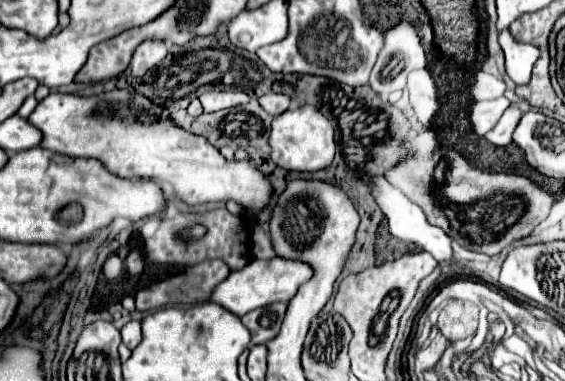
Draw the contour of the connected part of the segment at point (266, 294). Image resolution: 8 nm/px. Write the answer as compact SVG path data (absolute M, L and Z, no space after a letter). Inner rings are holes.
M257 224L251 226L251 254L255 260L251 260L243 270L233 270L211 294L211 302L229 308L229 312L237 316L243 316L249 310L269 306L275 302L289 302L297 294L299 286L311 280L313 276L313 268L307 262L275 256L269 236ZM257 258L269 258L269 260L257 260Z

